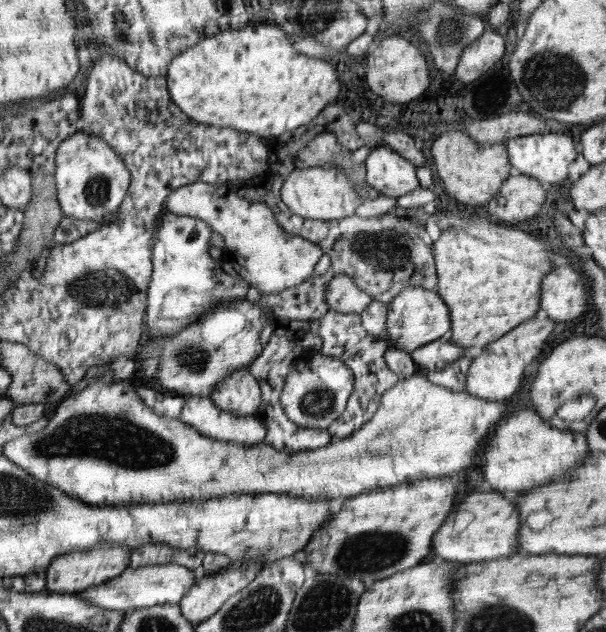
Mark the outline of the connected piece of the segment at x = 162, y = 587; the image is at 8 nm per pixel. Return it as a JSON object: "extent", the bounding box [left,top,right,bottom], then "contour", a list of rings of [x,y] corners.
{"extent":[74,565,200,611],"contour":[[[157,565],[145,566],[139,569],[126,569],[107,583],[74,593],[76,597],[85,599],[94,605],[109,610],[129,611],[130,609],[147,608],[161,604],[180,604],[191,587],[195,585],[200,571],[189,570],[185,566]]]}

